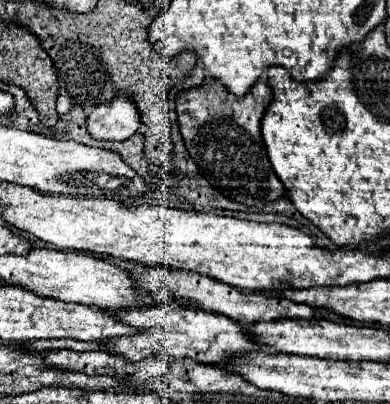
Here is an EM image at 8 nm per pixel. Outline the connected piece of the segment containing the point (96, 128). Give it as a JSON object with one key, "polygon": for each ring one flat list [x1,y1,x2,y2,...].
{"polygon":[[118,96,118,100,94,108,86,118,86,126,88,134,96,140,122,142,138,132,138,110,134,108,132,100,126,100,126,96]]}

